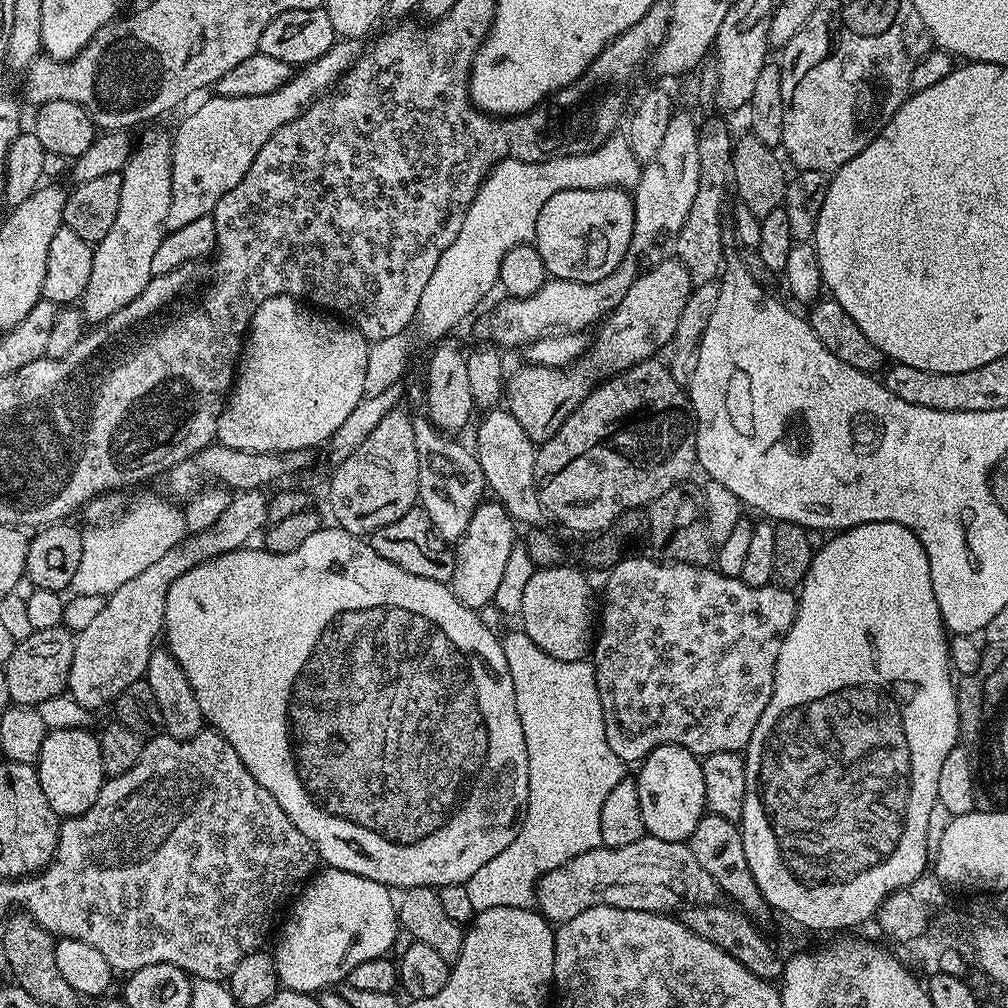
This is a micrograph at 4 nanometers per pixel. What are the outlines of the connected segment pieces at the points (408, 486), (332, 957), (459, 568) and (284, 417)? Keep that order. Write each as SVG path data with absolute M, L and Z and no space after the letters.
M397 406L392 412L370 430L370 438L346 458L346 462L335 465L336 473L332 476L332 481L328 484L328 504L332 507L332 516L339 527L345 528L352 536L361 538L371 537L382 526L390 526L390 522L398 522L402 514L406 514L410 509L417 507L420 499L418 490L418 442L416 441L416 431L412 425L412 416L403 412L403 407Z
M325 867L317 871L299 889L295 897L296 908L287 909L288 917L280 928L280 941L274 947L274 955L281 985L289 992L319 994L326 988L345 983L350 970L354 970L354 966L359 966L361 962L388 956L398 929L398 904L394 896L392 900L392 896L393 893L385 884L370 878L362 878L337 868Z
M482 502L466 526L466 534L455 541L454 574L450 581L452 592L462 602L462 606L484 610L492 604L494 594L498 594L498 585L502 573L506 571L506 562L510 559L510 550L517 543L514 521L508 511L498 502Z
M294 296L266 298L248 324L232 390L218 418L216 440L234 450L282 453L315 449L316 444L323 445L331 440L338 426L346 422L350 410L365 397L369 343L351 323L329 318L303 299Z

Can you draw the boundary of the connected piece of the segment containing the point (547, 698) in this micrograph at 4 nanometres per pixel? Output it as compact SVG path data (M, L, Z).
M523 630L517 632L503 633L502 643L506 654L506 666L510 666L510 678L514 682L514 702L518 706L518 718L522 722L522 734L526 738L526 754L528 755L528 807L525 808L523 817L516 829L514 842L502 850L502 854L490 858L482 870L476 871L468 879L466 885L470 894L470 903L474 906L476 913L485 912L494 906L514 906L515 908L532 908L536 903L536 886L540 879L552 870L558 870L570 858L578 858L578 854L586 854L586 850L594 850L602 845L602 805L606 803L606 798L610 795L610 790L618 786L618 782L626 779L626 765L624 761L610 750L610 742L606 742L606 726L604 725L604 715L602 714L602 702L598 694L598 682L596 681L596 666L591 659L585 658L578 661L559 661L558 658L551 657L544 653L538 645L531 640Z

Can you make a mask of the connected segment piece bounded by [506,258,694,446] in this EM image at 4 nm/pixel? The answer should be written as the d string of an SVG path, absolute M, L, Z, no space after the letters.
M669 258L652 269L641 271L634 286L618 302L613 312L599 325L600 337L591 341L584 355L563 368L547 368L541 364L528 364L506 380L506 408L512 417L526 430L533 444L545 444L570 413L579 406L585 396L591 394L597 384L625 372L627 368L653 359L659 348L666 349L675 338L678 320L693 290L692 275L678 259Z

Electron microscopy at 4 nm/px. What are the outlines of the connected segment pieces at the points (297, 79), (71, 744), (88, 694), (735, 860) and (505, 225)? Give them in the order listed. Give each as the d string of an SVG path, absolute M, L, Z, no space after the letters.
M340 38L335 44L326 50L322 58L318 58L313 64L305 65L297 71L278 90L270 94L258 94L246 98L230 98L229 96L209 95L210 98L205 104L200 104L180 125L172 136L172 189L170 190L170 214L168 215L167 227L169 229L181 228L197 218L212 216L215 213L218 202L250 170L258 150L266 146L266 142L286 122L290 122L300 115L303 109L310 107L317 96L336 87L340 77L347 74L358 61L362 51L361 41L356 38Z
M88 728L51 729L47 738L42 742L40 757L36 759L34 767L38 774L38 782L42 782L42 794L46 794L46 802L50 802L50 810L54 810L61 818L86 814L86 810L94 806L106 779L102 766L100 737L95 731L92 732Z
M259 488L236 492L214 526L188 534L180 544L167 550L158 562L151 563L142 574L135 575L110 593L101 603L104 605L89 618L88 625L75 633L74 662L70 662L67 695L74 697L82 707L95 710L107 704L109 707L126 686L145 679L150 654L157 647L156 639L159 636L161 639L164 632L166 594L170 586L191 568L245 547L251 541L248 539L269 523L269 503L269 497Z
M706 814L694 826L694 834L686 841L688 848L698 858L698 866L714 878L721 893L728 897L753 922L761 922L770 916L766 898L762 898L762 890L758 890L758 882L754 882L754 874L750 874L750 862L746 862L746 846L742 846L742 834L739 823L721 816Z
M617 134L602 146L598 146L592 152L586 154L578 154L577 156L559 156L553 160L546 162L530 162L529 160L502 160L495 168L489 172L488 177L481 184L478 194L474 198L474 202L470 202L470 210L466 210L466 219L462 222L462 230L458 230L458 238L454 238L454 242L450 242L450 246L446 246L446 250L442 250L442 258L438 258L438 266L434 266L434 274L430 274L430 282L426 282L426 290L422 290L422 302L418 302L418 310L416 311L415 327L420 327L420 332L426 339L431 342L440 342L445 339L447 332L452 332L484 299L488 296L488 291L492 287L496 288L500 283L499 271L502 270L502 260L510 250L520 245L531 245L536 238L536 223L538 222L538 214L542 214L542 206L546 206L546 202L550 202L550 198L554 194L558 194L562 190L598 190L599 188L622 188L625 190L635 190L640 181L642 171L641 161L636 159L634 150L628 144L627 135Z

